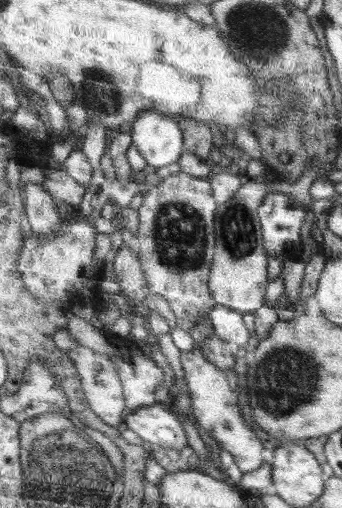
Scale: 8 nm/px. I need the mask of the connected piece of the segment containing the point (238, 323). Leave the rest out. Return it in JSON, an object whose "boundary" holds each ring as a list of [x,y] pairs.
{"boundary":[[[216,304],[208,314],[214,326],[214,335],[227,342],[236,343],[242,350],[248,346],[250,331],[244,326],[243,314],[233,309]]]}

